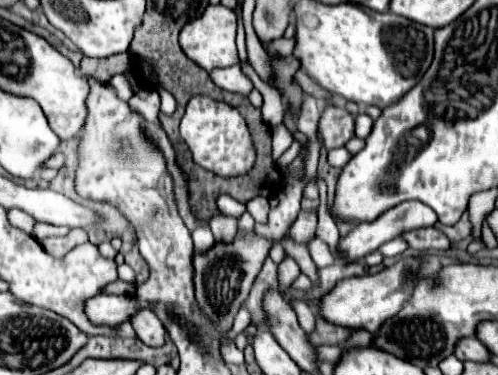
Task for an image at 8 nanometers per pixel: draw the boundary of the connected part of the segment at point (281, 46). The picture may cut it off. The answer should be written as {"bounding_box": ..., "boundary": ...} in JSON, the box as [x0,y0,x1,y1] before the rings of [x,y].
{"bounding_box":[266,38,296,59],"boundary":[[[282,38],[278,40],[274,40],[270,42],[266,50],[270,54],[279,54],[281,57],[285,59],[289,58],[289,50],[294,50],[296,45],[295,38]]]}

